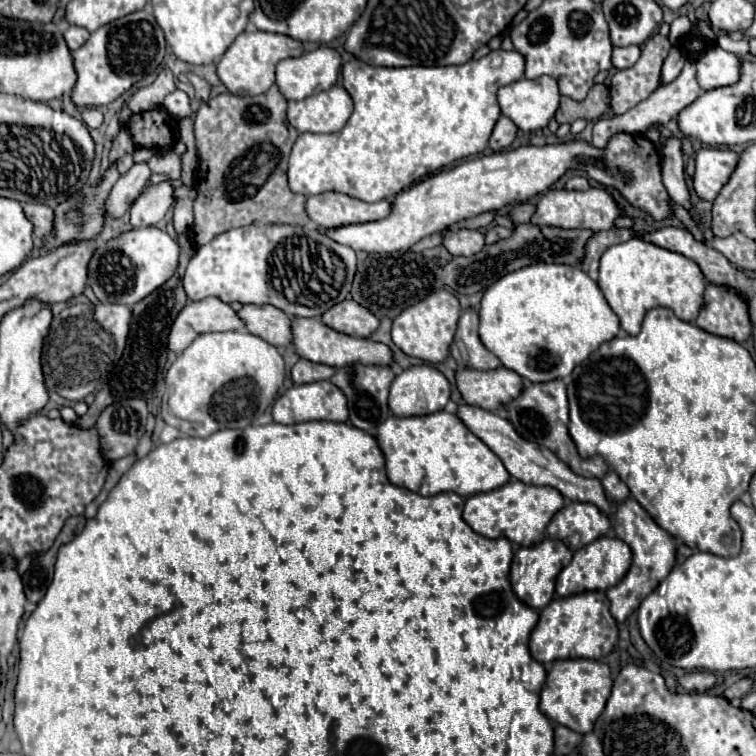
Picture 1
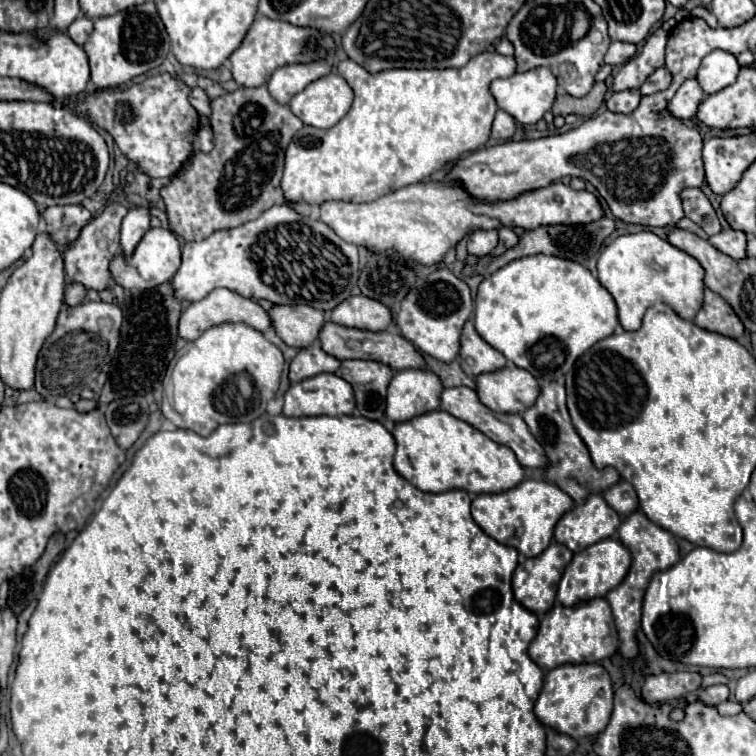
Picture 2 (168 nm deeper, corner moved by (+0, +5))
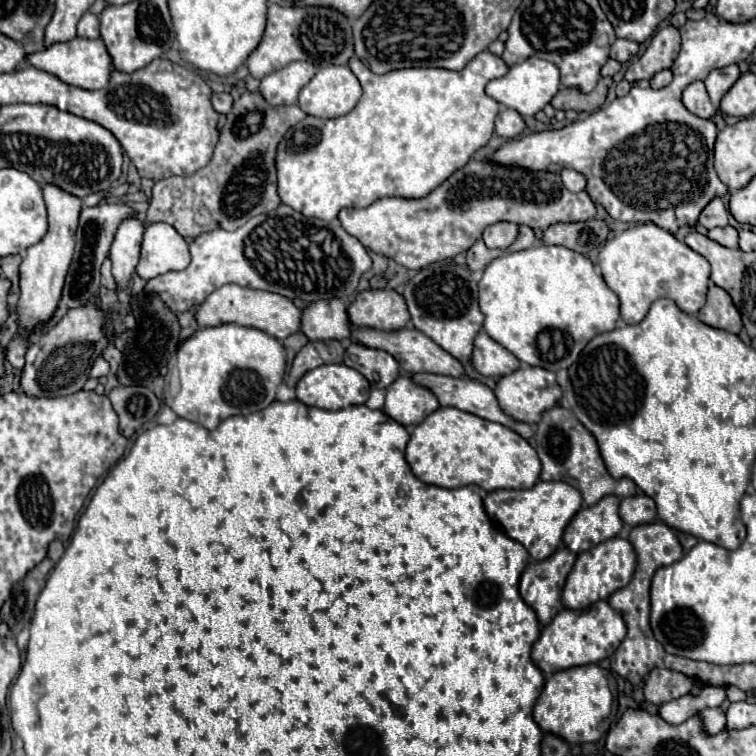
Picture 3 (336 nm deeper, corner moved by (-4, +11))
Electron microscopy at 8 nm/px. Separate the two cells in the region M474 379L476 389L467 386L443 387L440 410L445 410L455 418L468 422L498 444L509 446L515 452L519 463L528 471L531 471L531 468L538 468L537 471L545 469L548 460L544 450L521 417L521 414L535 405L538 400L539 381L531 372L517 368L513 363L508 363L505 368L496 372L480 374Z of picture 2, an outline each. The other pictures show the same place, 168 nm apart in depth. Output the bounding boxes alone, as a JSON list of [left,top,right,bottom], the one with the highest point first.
[[474,363,539,415],[440,386,548,471]]

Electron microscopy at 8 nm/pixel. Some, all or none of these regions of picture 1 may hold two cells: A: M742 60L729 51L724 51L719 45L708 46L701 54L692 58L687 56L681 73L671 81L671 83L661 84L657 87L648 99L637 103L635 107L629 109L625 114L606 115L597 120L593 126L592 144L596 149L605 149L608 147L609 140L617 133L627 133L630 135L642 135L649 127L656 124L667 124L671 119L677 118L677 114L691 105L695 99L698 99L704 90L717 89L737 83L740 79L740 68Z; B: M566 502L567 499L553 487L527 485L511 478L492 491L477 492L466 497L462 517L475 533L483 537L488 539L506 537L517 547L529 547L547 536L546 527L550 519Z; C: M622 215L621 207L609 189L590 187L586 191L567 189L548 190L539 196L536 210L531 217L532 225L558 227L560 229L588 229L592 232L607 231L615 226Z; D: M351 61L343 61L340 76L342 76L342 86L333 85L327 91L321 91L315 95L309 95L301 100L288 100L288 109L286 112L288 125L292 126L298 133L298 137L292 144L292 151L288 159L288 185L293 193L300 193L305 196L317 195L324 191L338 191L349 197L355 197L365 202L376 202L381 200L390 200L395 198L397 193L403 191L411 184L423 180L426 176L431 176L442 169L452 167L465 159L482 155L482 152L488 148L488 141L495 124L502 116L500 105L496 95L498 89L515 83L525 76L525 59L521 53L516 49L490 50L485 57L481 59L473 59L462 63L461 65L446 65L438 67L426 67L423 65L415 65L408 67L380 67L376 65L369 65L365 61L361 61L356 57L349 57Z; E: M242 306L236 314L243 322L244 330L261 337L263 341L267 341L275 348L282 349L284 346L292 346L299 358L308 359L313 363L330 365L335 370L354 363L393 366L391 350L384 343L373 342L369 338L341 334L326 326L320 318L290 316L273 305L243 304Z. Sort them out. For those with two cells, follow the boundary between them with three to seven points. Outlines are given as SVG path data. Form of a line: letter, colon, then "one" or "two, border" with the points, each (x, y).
A: two, border (694, 58), (696, 80), (703, 90)
B: one
C: one
D: two, border (343, 86), (352, 101), (353, 108), (342, 127), (330, 133), (307, 131), (298, 134)
E: two, border (290, 316), (290, 331), (292, 345)

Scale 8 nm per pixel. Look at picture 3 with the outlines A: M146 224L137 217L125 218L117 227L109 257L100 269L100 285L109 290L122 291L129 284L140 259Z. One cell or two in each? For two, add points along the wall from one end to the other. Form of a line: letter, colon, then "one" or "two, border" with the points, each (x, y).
A: two, border (109, 257), (111, 273), (119, 290)

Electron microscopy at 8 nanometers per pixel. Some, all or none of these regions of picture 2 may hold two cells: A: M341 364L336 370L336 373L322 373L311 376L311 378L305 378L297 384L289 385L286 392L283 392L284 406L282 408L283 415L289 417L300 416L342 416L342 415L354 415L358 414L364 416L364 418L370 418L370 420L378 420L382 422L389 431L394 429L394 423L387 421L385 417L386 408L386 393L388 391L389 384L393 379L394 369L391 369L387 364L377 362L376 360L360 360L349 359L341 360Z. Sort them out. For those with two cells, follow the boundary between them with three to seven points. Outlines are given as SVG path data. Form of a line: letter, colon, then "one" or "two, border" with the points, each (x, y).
A: two, border (335, 375), (342, 377), (352, 388), (356, 412)

